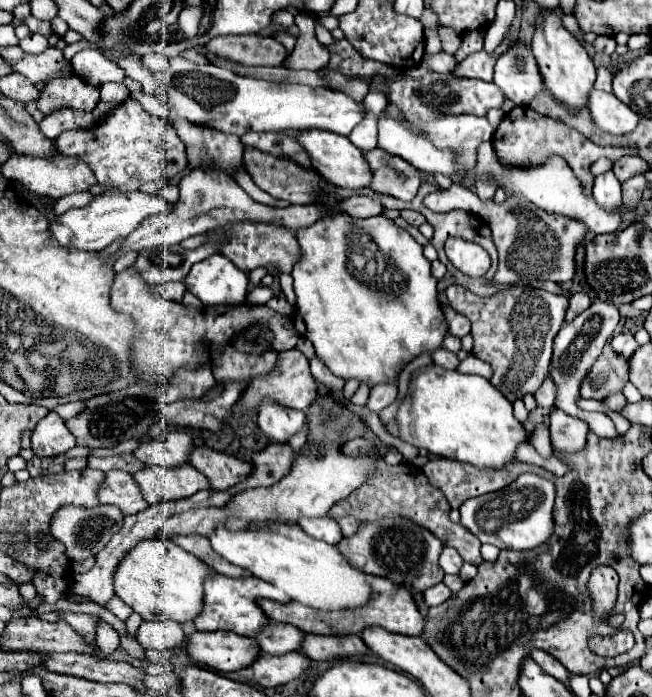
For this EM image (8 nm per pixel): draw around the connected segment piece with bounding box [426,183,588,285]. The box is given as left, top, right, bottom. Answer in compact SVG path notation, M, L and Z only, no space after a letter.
M452 183L450 189L446 191L440 189L428 195L426 207L430 207L432 211L440 211L440 213L452 211L452 209L464 209L464 211L470 211L482 217L488 223L494 245L498 247L498 255L500 255L498 271L494 275L494 283L500 283L500 285L516 285L520 281L534 283L542 279L550 279L558 285L568 283L574 277L576 245L588 233L588 229L582 223L560 217L560 215L544 213L520 197L508 197L502 205L480 201L477 194L468 187L464 187L462 183Z

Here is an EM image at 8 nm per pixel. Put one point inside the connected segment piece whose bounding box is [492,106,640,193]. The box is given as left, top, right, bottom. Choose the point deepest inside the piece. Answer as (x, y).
(524, 137)

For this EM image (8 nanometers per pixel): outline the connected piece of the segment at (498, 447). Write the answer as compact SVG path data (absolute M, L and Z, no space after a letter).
M428 365L412 379L408 395L398 401L398 411L396 411L394 421L398 425L398 439L402 439L418 449L424 447L432 455L472 463L482 469L486 469L486 467L498 469L498 467L514 461L516 445L526 441L526 431L524 431L522 423L516 421L512 415L512 403L502 393L498 393L490 385L488 379L484 379L480 375L462 375L458 371L448 371L440 365Z

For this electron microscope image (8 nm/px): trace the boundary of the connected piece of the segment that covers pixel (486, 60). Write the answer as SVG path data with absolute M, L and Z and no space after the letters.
M506 37L494 53L486 53L486 51L478 51L478 53L472 53L468 55L462 63L456 65L454 69L454 75L458 77L476 77L476 79L482 79L482 81L492 81L492 73L494 73L494 65L498 61L498 57L512 49L512 45L516 43L514 37Z

